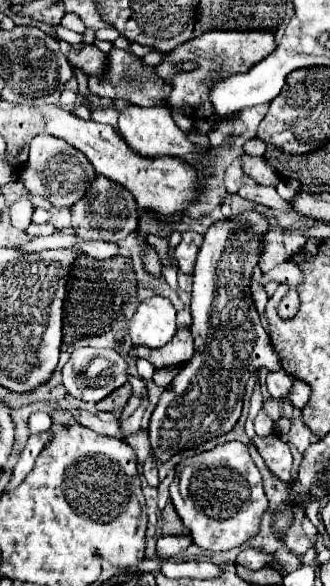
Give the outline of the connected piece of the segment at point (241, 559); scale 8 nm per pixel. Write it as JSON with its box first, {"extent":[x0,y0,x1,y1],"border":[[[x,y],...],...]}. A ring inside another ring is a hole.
{"extent":[236,549,274,569],"border":[[[244,549],[244,551],[238,555],[236,563],[244,565],[246,569],[260,569],[260,567],[266,567],[268,563],[272,563],[272,559],[274,559],[272,555],[262,553],[262,551],[258,551],[258,549]]]}

